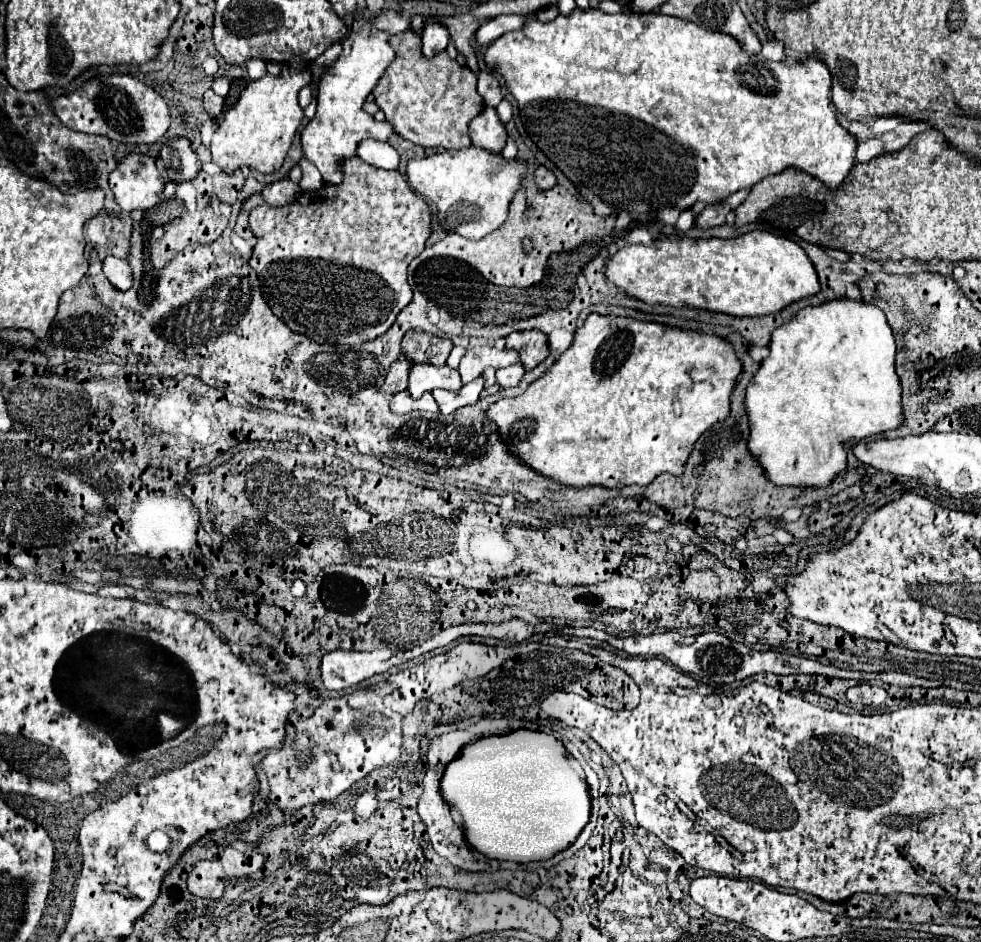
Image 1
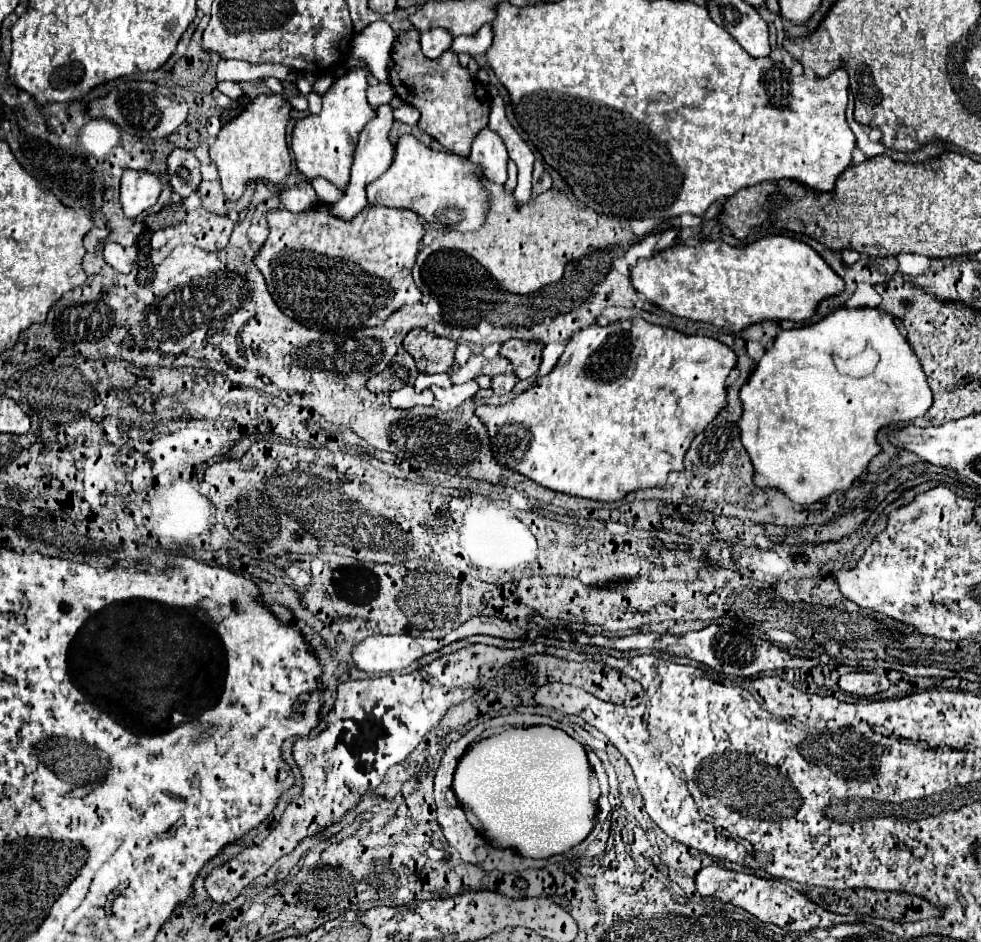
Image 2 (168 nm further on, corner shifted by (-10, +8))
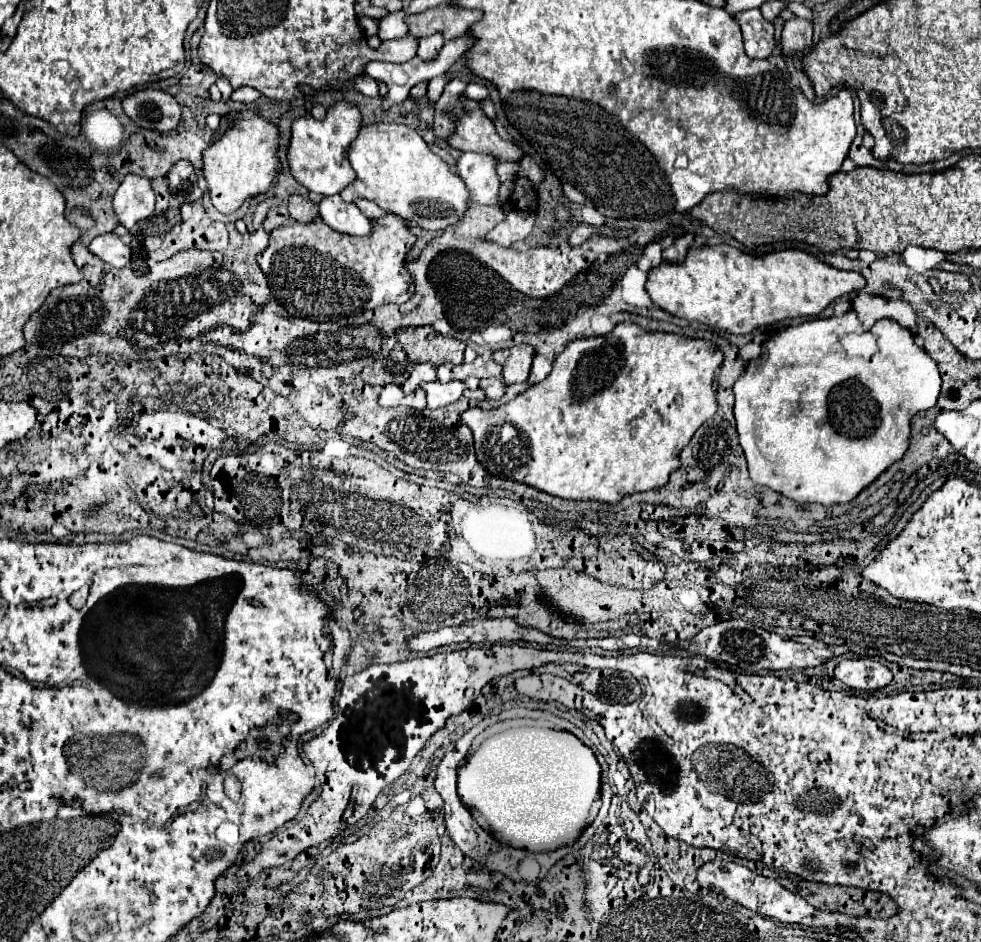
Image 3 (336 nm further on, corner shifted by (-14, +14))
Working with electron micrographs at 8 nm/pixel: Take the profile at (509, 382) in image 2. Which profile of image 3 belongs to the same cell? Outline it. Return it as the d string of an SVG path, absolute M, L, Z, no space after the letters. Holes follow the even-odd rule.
M488 378L488 380L480 380L480 388L486 394L486 400L498 400L504 394L504 382L502 378Z

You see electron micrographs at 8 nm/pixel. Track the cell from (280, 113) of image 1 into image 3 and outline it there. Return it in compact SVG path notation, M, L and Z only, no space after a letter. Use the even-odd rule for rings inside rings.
M254 116L252 120L242 120L234 124L218 142L206 148L202 154L204 160L202 172L210 190L210 200L216 206L216 210L232 214L244 204L244 200L266 194L280 168L276 150L278 150L278 128L272 122L266 122L262 116Z

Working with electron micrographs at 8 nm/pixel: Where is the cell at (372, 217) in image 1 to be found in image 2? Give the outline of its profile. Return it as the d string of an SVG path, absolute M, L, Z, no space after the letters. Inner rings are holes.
M318 202L304 212L290 212L280 206L268 212L268 228L268 240L254 258L254 264L264 274L268 290L280 310L298 320L304 328L320 328L320 332L352 332L346 324L334 324L334 310L342 310L352 304L354 310L350 310L350 322L354 322L354 328L372 328L384 324L402 306L410 306L420 300L420 290L412 280L412 268L426 228L420 216L408 208L366 206L352 220L338 220L332 216L330 204L324 202Z

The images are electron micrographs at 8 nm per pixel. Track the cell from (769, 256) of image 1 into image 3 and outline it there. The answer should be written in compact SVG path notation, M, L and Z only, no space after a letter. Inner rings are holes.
M718 244L718 246L690 248L682 264L662 262L658 268L654 268L648 274L646 292L650 294L652 302L658 308L678 318L686 318L690 322L702 322L706 326L712 326L730 334L750 334L760 326L772 326L784 318L816 316L836 298L850 294L854 290L862 290L864 286L866 286L866 280L860 272L836 270L800 250L780 250L766 256L752 256L728 244Z

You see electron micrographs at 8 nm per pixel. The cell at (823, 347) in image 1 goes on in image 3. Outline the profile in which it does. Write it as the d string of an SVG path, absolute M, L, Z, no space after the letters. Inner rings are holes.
M850 310L844 316L830 316L830 318L818 318L810 322L802 322L798 326L788 326L780 330L776 336L766 340L762 344L762 354L760 358L752 360L744 374L736 380L734 384L734 418L736 418L736 428L738 428L738 438L740 446L744 450L746 462L748 462L748 472L752 482L764 484L766 488L798 502L798 504L824 504L824 506L834 506L834 504L846 504L854 500L868 484L872 484L884 470L888 470L896 460L900 460L910 444L912 430L910 430L910 420L914 414L928 410L936 404L938 394L940 394L940 374L936 362L914 342L914 336L910 330L902 328L898 322L882 318L878 320L870 330L862 328L862 322L858 320L856 312Z

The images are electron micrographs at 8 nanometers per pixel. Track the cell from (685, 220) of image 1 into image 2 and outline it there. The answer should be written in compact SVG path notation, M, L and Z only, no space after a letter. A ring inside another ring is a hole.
M670 228L670 230L662 232L662 236L660 236L660 240L658 240L654 252L656 252L656 250L664 250L664 248L676 244L676 240L678 240L678 232L680 232L680 228Z

